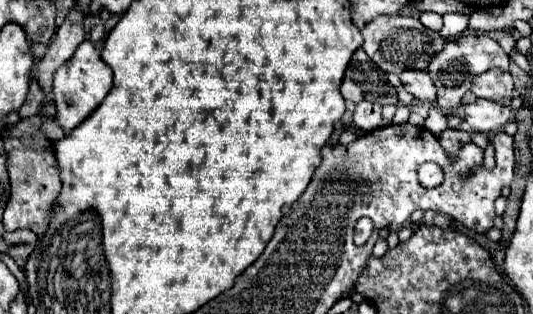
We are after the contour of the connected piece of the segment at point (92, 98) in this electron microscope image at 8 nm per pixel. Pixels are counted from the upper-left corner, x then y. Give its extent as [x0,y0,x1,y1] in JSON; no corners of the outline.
[53,41,113,133]

